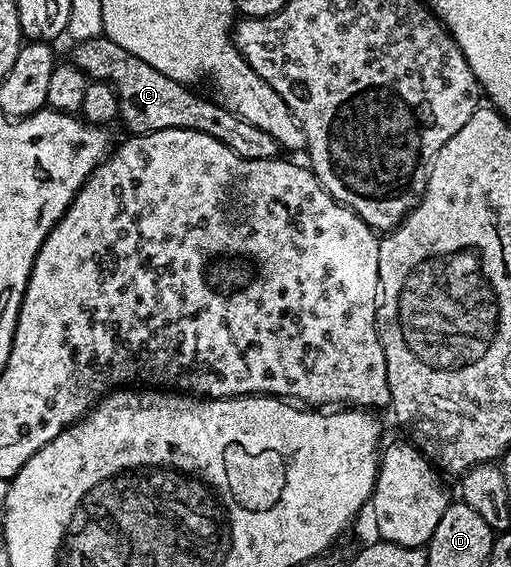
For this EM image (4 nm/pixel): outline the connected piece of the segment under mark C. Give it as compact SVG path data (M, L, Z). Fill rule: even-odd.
M106 36L80 42L74 49L69 54L70 61L81 68L88 79L107 82L117 92L118 121L124 122L132 135L152 134L158 130L192 130L213 136L213 140L221 140L225 148L233 148L233 152L242 158L269 160L280 157L281 147L269 132L261 132L261 128L225 109L218 101L194 94L190 85L165 76L165 72L157 72L153 64L145 64L145 60L133 56L133 52L125 52L121 44L113 44L113 40Z

